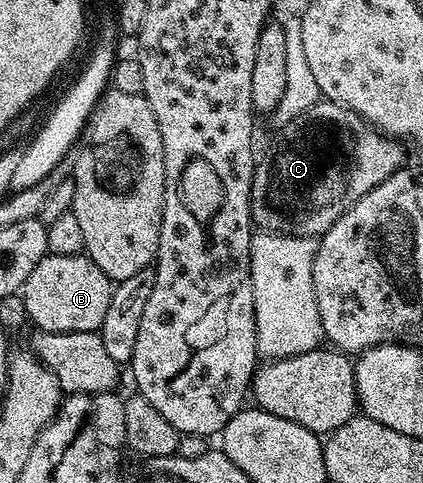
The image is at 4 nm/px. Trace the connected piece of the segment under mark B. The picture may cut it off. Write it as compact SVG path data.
M83 254L80 256L51 256L47 255L28 274L28 282L24 282L20 293L29 323L35 329L43 332L98 332L104 322L104 314L108 314L108 302L112 291L112 281L106 277L104 270L96 266L90 257Z

